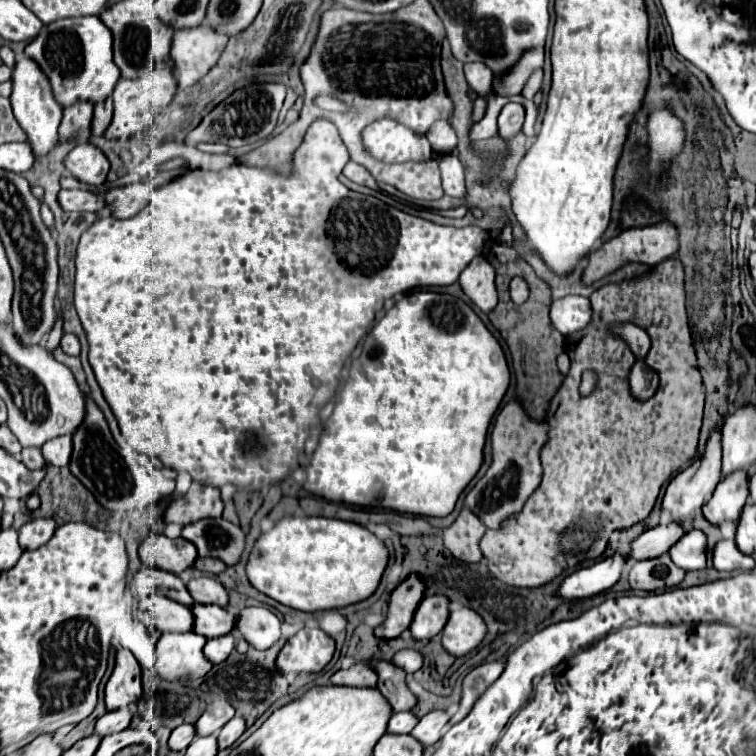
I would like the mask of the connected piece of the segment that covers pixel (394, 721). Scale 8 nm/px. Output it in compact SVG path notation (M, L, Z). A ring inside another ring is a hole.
M409 710L409 712L395 712L389 720L387 732L391 734L409 734L417 724L417 716Z

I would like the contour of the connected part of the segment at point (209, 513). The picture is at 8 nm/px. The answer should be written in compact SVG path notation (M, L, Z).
M193 482L185 496L175 498L165 510L165 522L177 522L181 526L199 518L217 518L223 512L223 500L219 488Z

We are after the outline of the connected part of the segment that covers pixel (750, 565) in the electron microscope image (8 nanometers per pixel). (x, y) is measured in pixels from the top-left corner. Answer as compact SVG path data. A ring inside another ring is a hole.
M721 540L715 544L713 550L713 566L717 570L753 570L755 568L755 560L743 552L739 552L739 548L735 546L733 540Z

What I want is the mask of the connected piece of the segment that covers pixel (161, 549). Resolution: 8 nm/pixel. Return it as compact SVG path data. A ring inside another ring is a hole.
M151 534L139 548L139 556L147 566L161 568L173 574L181 574L197 558L197 548L185 538L167 538L163 534Z

